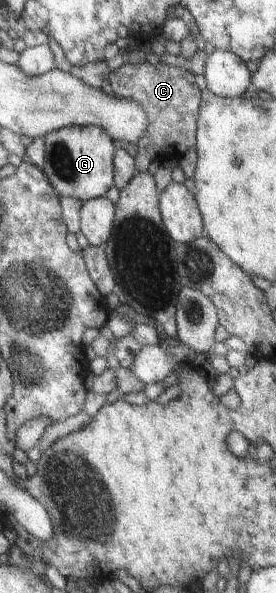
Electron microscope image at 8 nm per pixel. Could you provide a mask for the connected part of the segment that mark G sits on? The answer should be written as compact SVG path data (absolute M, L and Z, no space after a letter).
M73 125L52 131L46 135L45 140L45 175L51 179L53 187L59 191L61 197L73 197L84 202L105 196L114 185L114 155L117 148L111 135L107 135L107 131L95 125Z

